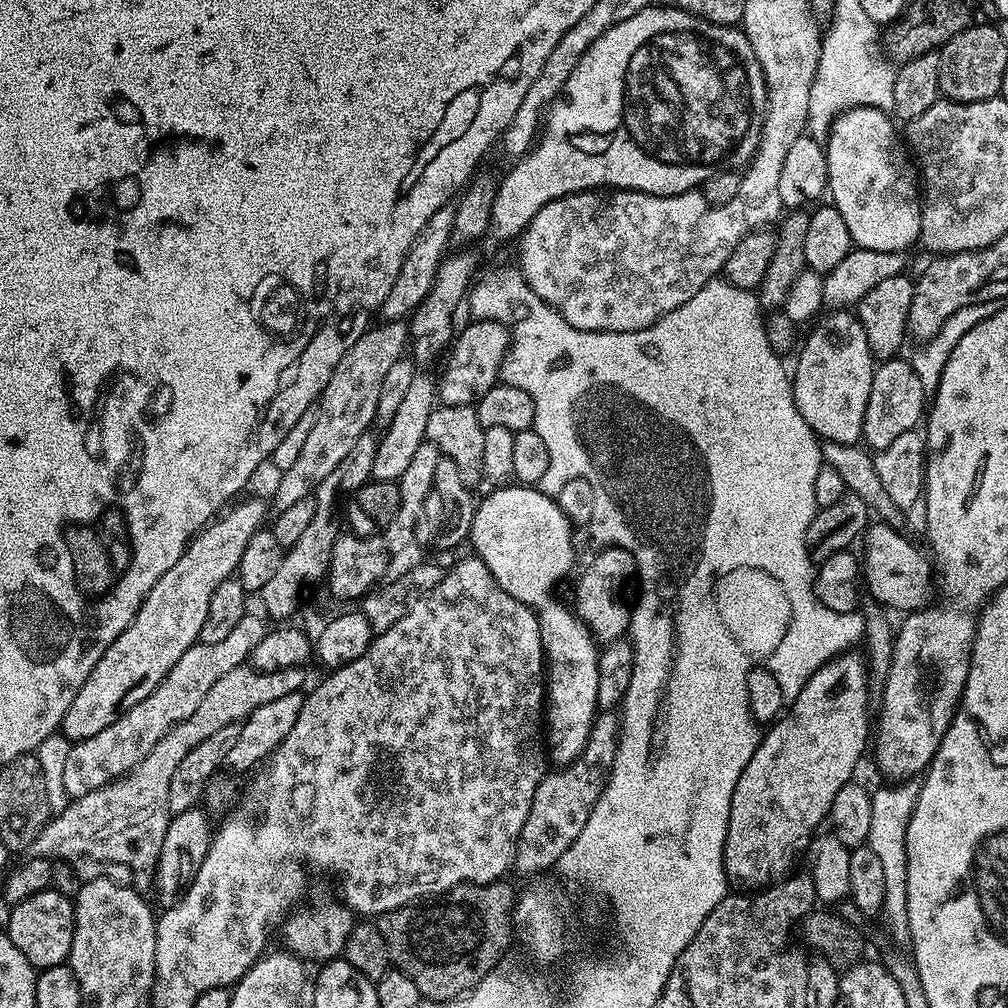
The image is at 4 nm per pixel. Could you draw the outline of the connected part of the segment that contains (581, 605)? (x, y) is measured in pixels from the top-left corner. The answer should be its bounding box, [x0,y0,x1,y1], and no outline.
[574,547,636,645]

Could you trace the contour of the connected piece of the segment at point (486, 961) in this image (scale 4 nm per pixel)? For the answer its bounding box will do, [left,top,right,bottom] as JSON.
[378,882,514,1000]

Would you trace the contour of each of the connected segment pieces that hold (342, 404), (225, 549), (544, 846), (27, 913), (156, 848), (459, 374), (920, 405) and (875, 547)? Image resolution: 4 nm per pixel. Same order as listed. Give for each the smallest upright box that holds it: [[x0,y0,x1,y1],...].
[[270,321,410,513],[59,500,270,740],[515,710,620,876],[6,890,76,970],[30,666,306,877],[438,319,511,406],[862,359,926,450],[862,522,934,614]]

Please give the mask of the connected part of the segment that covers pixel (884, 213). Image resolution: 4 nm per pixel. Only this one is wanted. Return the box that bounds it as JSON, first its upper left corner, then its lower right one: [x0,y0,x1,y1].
[826,108,922,246]

